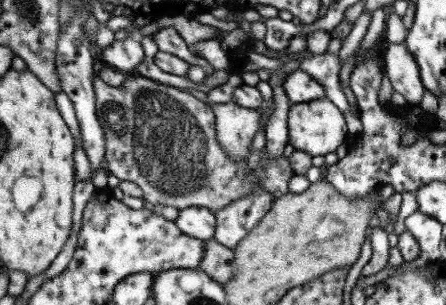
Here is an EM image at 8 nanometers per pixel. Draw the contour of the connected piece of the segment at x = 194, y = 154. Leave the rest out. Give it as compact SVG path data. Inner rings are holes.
M135 73L126 74L126 80L121 84L121 86L119 86L119 88L113 88L113 86L105 84L98 75L95 75L93 87L95 87L97 118L99 119L101 126L104 128L106 136L105 167L110 174L117 176L121 181L130 180L131 182L136 182L144 192L144 200L147 203L147 206L152 207L156 204L163 204L163 206L173 206L173 208L176 208L178 211L184 210L184 208L189 208L189 206L202 206L213 212L217 212L217 210L223 210L222 208L224 206L231 204L233 201L238 201L240 198L246 197L251 192L251 189L257 185L267 189L274 196L274 200L290 192L287 185L289 184L289 179L294 175L293 169L290 165L290 160L283 154L281 156L270 156L270 154L266 152L266 147L264 147L261 152L262 157L259 165L253 170L253 173L251 173L249 177L245 177L245 166L251 153L252 145L250 144L250 152L248 152L248 156L244 157L243 160L230 160L228 154L226 154L226 152L224 152L220 147L220 144L218 144L218 139L216 138L216 118L213 110L208 104L193 96L189 90L182 91L181 89L155 82L149 78L143 78L143 76L136 75Z

